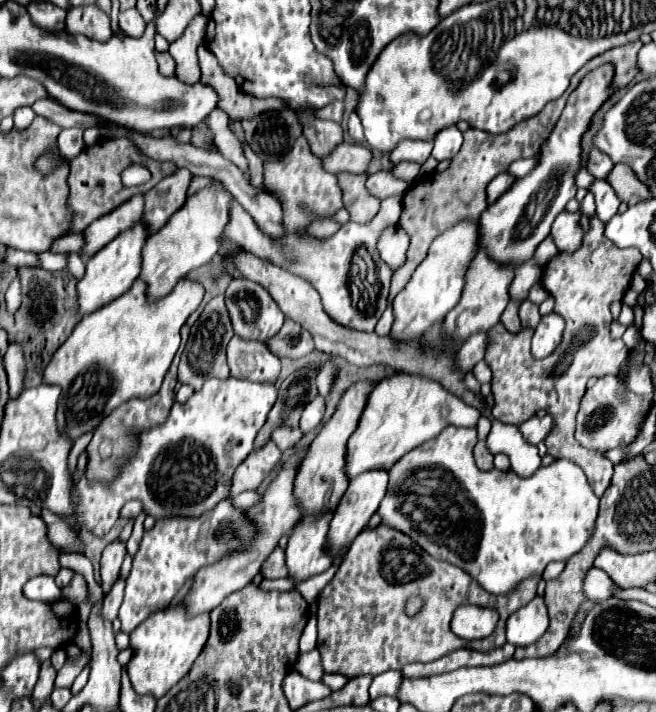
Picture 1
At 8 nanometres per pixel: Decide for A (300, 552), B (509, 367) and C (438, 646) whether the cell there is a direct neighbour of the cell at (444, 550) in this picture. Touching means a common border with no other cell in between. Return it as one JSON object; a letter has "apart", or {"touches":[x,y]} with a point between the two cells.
{"A":"apart","B":{"touches":[583,472]},"C":{"touches":[455,565]}}

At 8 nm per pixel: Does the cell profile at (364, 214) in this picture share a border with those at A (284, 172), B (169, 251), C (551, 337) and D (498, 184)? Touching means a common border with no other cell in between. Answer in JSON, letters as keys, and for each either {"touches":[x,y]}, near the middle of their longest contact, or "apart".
{"A":{"touches":[340,190]},"B":"apart","C":"apart","D":"apart"}

